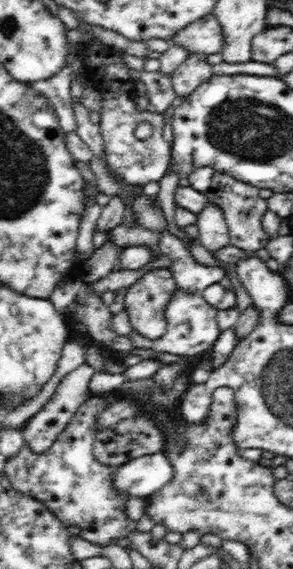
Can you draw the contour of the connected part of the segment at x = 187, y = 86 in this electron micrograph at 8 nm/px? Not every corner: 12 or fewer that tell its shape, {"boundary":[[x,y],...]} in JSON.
{"boundary":[[191,53],[170,76],[184,99],[213,76],[205,55]]}

